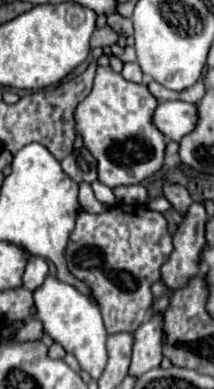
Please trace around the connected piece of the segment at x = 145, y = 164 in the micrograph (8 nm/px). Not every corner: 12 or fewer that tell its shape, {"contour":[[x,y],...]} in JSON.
{"contour":[[108,56],[74,114],[110,188],[164,162],[158,100]]}

